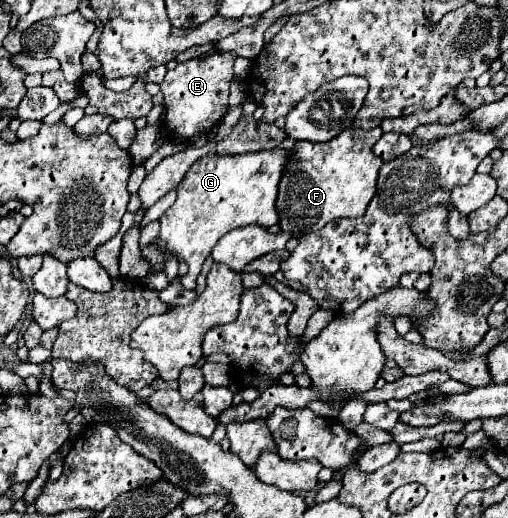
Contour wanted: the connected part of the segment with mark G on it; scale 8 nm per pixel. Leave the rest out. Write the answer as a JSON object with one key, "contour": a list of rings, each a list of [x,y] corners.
{"contour":[[[282,149],[242,153],[242,155],[216,155],[214,153],[214,155],[206,155],[206,157],[198,159],[190,167],[190,171],[184,177],[184,183],[178,187],[176,203],[160,217],[160,235],[158,235],[158,239],[162,239],[166,243],[166,247],[188,265],[188,273],[182,277],[184,289],[196,287],[196,277],[198,277],[206,257],[210,255],[212,247],[218,243],[218,239],[222,235],[226,235],[228,231],[232,231],[236,227],[244,227],[244,225],[270,227],[270,225],[278,223],[278,213],[274,209],[274,201],[278,195],[280,173],[284,169],[288,155],[290,155],[290,151],[282,151]]]}

